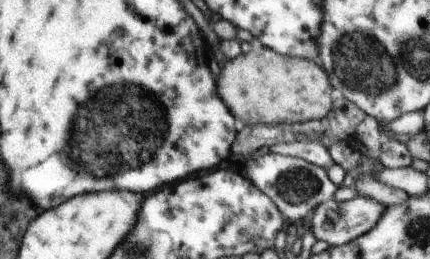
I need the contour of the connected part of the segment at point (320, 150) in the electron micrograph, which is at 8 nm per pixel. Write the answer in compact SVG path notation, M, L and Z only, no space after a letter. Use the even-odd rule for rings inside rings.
M320 142L279 143L270 148L271 153L299 157L311 164L327 170L334 162L329 155L328 148Z

